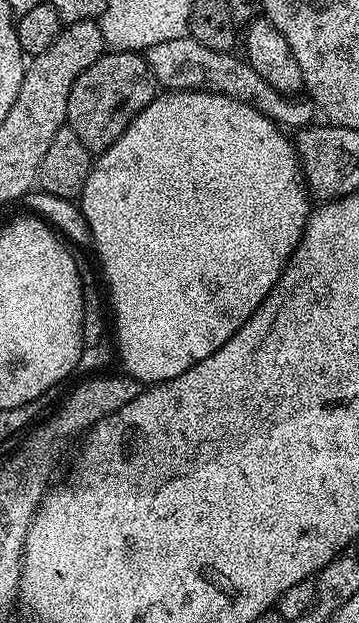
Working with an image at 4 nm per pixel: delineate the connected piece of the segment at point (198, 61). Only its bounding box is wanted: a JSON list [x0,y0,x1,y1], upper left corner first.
[146,37,314,129]

